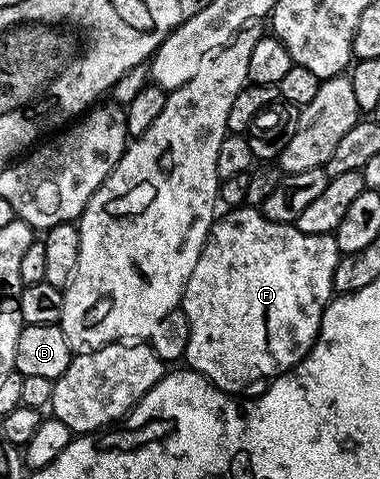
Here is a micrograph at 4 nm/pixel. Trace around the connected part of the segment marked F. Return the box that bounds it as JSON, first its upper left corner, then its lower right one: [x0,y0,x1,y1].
[180,205,342,393]

